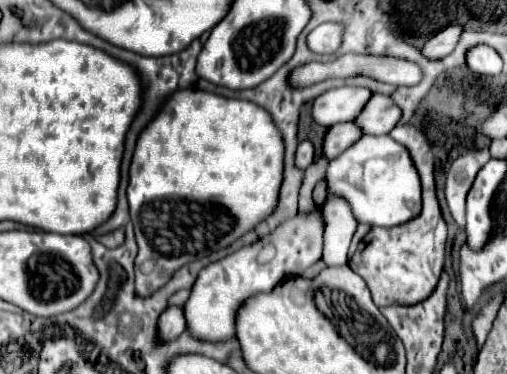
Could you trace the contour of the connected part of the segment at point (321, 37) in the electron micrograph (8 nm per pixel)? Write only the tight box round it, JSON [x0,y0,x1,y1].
[307,23,343,53]

